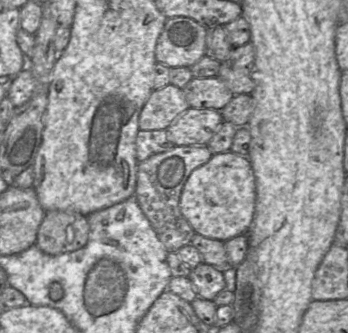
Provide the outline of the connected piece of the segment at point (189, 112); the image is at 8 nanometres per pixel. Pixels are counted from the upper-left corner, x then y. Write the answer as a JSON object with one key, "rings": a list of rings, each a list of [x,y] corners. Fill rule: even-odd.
{"rings":[[[189,107],[167,129],[175,146],[208,145],[223,122],[221,111]]]}

